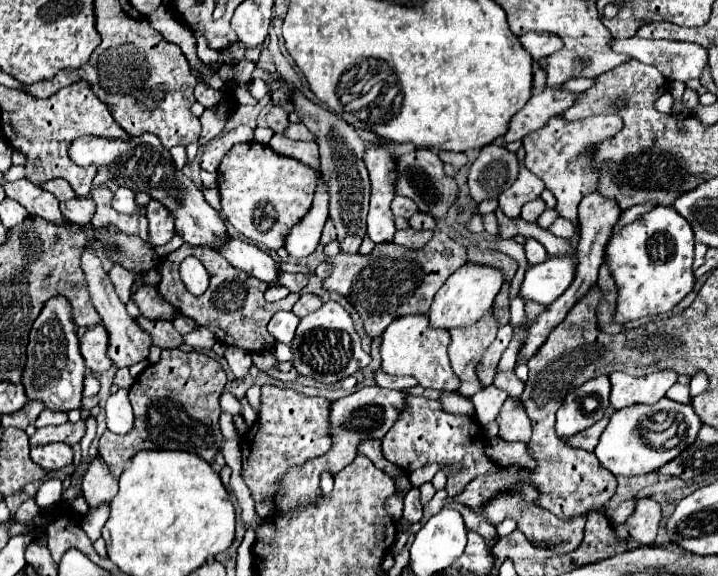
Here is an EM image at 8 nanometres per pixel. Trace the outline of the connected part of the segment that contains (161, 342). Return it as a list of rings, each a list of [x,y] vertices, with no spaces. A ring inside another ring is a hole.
[[[137,317],[135,321],[137,321],[139,327],[143,327],[151,335],[151,341],[155,345],[159,345],[161,349],[175,349],[183,343],[183,337],[177,335],[177,329],[167,319],[151,321],[151,319],[145,319],[145,317]]]

